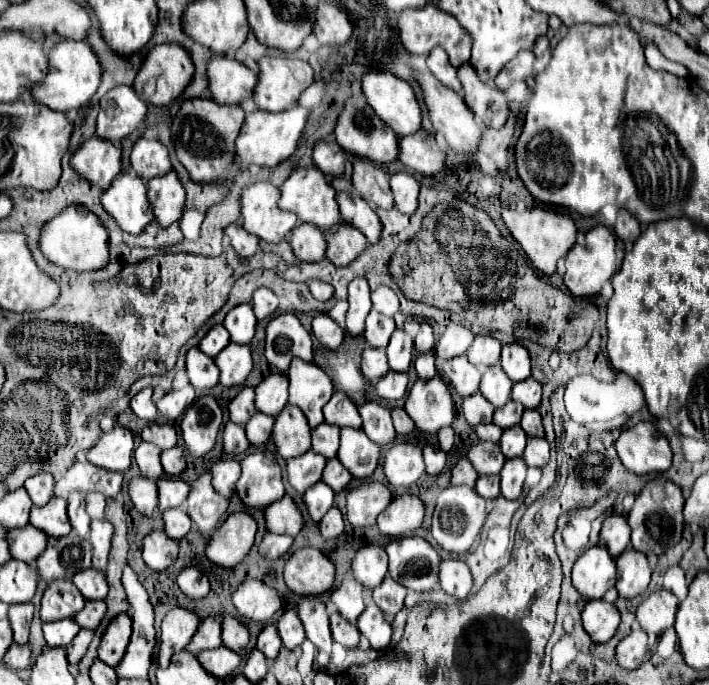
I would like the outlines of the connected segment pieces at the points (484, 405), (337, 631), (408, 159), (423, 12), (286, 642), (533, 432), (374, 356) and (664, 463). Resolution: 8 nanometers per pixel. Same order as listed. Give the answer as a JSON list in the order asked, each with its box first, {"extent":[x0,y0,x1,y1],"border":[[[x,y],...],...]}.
[{"extent":[462,393,494,427],"border":[[[474,393],[474,395],[470,395],[470,397],[464,399],[462,413],[464,413],[466,421],[472,427],[476,427],[478,423],[490,423],[492,421],[494,407],[492,407],[492,403],[488,403],[488,399],[484,399],[484,395]]]},{"extent":[330,611,360,647],"border":[[[338,611],[330,615],[330,627],[332,627],[332,637],[336,643],[342,643],[344,647],[356,647],[360,641],[360,631],[356,625],[348,623]]]},{"extent":[400,129,446,175],"border":[[[420,129],[414,135],[400,139],[400,161],[422,175],[438,175],[446,169],[446,151]]]},{"extent":[398,5,472,67],"border":[[[432,5],[402,11],[400,17],[398,17],[398,27],[400,27],[400,39],[412,55],[428,55],[430,49],[442,45],[448,51],[448,57],[450,57],[452,65],[458,67],[460,63],[470,59],[472,41],[470,41],[470,37],[466,37],[466,31],[460,27],[460,23],[456,23],[456,19],[452,15],[446,15],[444,11],[440,11]]]},{"extent":[278,609,306,649],"border":[[[288,609],[280,621],[278,621],[278,631],[280,631],[280,639],[282,639],[282,645],[286,649],[296,649],[302,645],[302,641],[306,639],[304,635],[304,627],[300,623],[300,617],[296,615],[294,609]]]},{"extent":[520,409,544,437],"border":[[[528,409],[522,415],[520,427],[526,431],[528,437],[544,437],[544,427],[542,427],[542,417],[538,409]]]},{"extent":[362,347,390,383],"border":[[[366,347],[362,353],[362,373],[370,383],[376,383],[382,375],[390,371],[388,367],[388,357],[384,355],[384,349],[376,347]]]},{"extent":[616,421,672,475],"border":[[[648,421],[624,429],[616,441],[616,451],[624,467],[636,475],[664,473],[672,463],[668,439]]]}]

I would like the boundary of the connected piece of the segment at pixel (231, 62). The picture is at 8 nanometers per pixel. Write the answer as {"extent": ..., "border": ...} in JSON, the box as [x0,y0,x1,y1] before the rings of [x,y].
{"extent":[208,57,258,105],"border":[[[212,57],[208,63],[208,81],[214,101],[222,105],[240,103],[242,99],[252,97],[256,87],[258,73],[248,69],[238,59],[228,57]]]}

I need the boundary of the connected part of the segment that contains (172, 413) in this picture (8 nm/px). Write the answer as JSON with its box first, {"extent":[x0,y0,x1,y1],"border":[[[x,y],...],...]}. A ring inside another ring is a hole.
{"extent":[158,385,196,421],"border":[[[186,385],[184,389],[178,389],[178,391],[168,391],[158,403],[158,411],[168,419],[168,421],[176,421],[178,417],[184,415],[184,411],[192,405],[192,401],[196,399],[196,393],[194,393],[194,387],[192,385]]]}

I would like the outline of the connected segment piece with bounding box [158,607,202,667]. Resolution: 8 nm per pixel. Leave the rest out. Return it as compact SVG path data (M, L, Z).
M172 607L166 613L162 621L162 631L160 631L160 653L158 653L160 667L168 667L170 657L176 651L186 649L186 643L198 631L200 621L202 619L196 611L190 611L184 607Z

